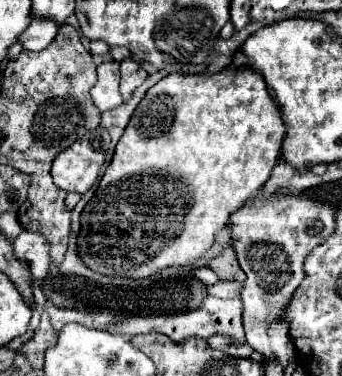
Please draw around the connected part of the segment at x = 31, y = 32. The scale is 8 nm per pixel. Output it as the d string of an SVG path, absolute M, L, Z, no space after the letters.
M31 21L31 25L19 37L19 43L25 51L41 51L55 39L57 31L59 25L53 25L53 21Z

